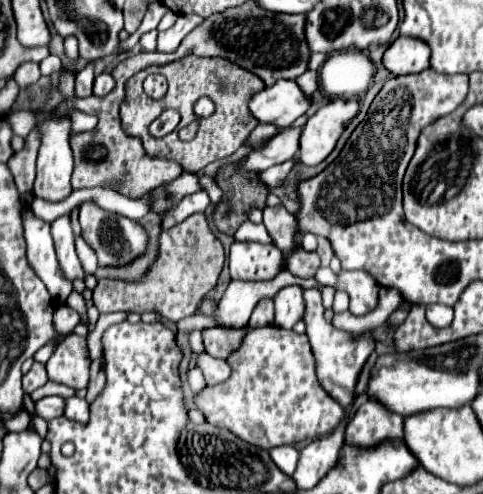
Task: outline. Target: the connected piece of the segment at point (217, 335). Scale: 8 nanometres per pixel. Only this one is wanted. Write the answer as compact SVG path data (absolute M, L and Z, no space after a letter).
M206 328L202 330L204 350L214 358L226 358L230 350L240 346L244 332L242 330L222 330L222 328Z

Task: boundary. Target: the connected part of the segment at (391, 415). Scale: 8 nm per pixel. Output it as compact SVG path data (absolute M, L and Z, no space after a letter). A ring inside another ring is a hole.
M366 400L354 418L346 426L344 442L356 446L372 446L380 440L402 438L404 436L404 416L388 410L378 400Z

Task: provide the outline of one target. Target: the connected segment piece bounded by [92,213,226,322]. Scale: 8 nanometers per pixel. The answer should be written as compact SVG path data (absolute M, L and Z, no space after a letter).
M196 213L180 222L172 230L162 232L158 238L158 256L140 280L120 280L120 278L98 278L92 300L100 314L128 310L144 312L158 310L168 320L178 322L196 312L200 300L216 286L222 266L224 248L220 240L210 232L204 213Z

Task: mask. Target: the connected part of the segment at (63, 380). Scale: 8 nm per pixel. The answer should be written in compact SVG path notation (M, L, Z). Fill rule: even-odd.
M70 334L64 342L60 342L60 346L46 362L48 378L52 382L72 386L74 390L86 388L88 366L90 366L88 344L86 344L86 338L78 334Z

